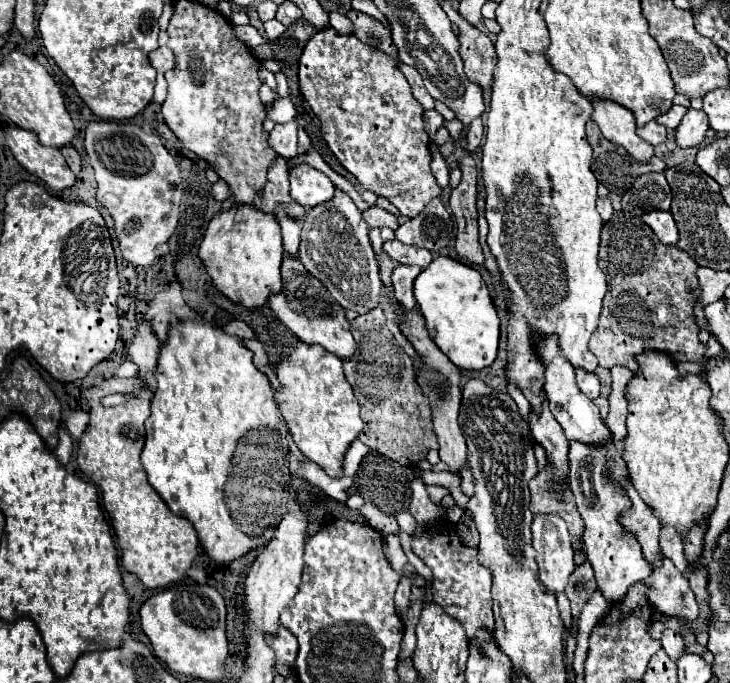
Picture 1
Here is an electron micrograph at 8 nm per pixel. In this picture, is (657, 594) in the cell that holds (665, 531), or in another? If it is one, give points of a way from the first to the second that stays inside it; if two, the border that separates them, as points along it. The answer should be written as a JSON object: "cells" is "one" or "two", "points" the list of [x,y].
{"cells":"two","points":[[663,558],[668,558],[669,561],[672,561],[674,563],[674,566],[676,566],[676,568],[680,570],[680,572],[686,574]]}

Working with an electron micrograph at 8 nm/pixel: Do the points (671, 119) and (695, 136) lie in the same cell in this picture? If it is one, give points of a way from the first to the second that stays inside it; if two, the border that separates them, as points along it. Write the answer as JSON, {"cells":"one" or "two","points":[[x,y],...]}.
{"cells":"two","points":[[674,133],[675,129],[680,125],[680,122],[683,120],[683,117],[686,115],[686,112],[688,112],[689,108]]}

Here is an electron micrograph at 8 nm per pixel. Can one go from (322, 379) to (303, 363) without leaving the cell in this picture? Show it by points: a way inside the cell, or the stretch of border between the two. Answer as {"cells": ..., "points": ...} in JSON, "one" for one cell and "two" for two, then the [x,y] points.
{"cells":"one","points":[[311,372]]}

